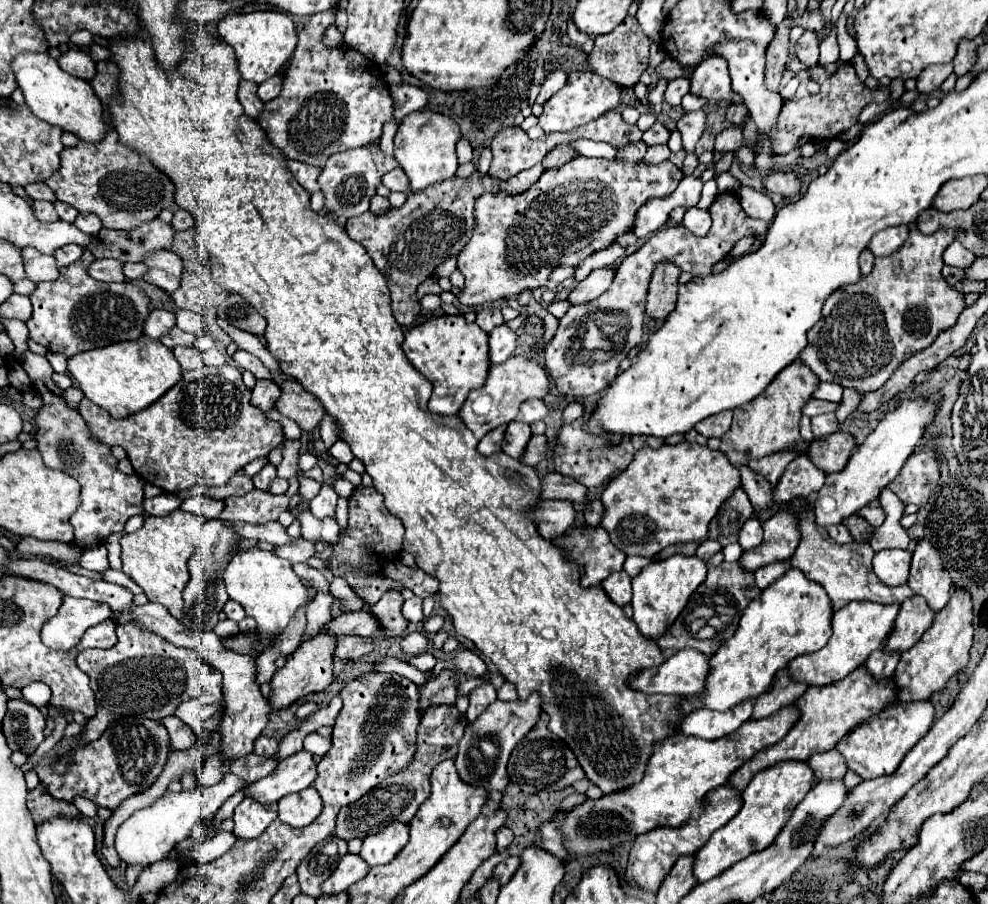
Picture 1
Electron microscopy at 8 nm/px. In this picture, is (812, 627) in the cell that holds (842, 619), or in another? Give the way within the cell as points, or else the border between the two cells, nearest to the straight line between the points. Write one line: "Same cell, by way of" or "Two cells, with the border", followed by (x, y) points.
Two cells, with the border (792, 661), (802, 655), (817, 652), (817, 650), (821, 650), (821, 648), (827, 645), (829, 638), (832, 636), (831, 622), (834, 611)

